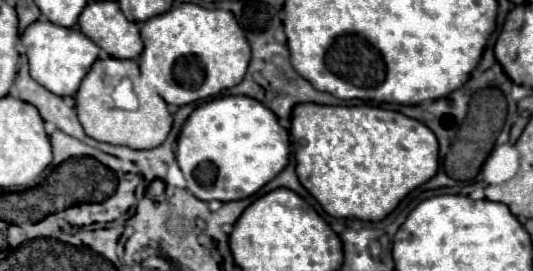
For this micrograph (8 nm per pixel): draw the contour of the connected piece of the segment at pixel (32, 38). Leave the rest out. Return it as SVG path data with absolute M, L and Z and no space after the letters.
M36 20L30 24L22 34L22 44L26 46L26 56L30 62L30 76L42 84L46 90L58 94L58 96L74 96L80 80L86 76L94 60L98 58L100 48L86 38L76 28L64 28L54 26L48 20Z

